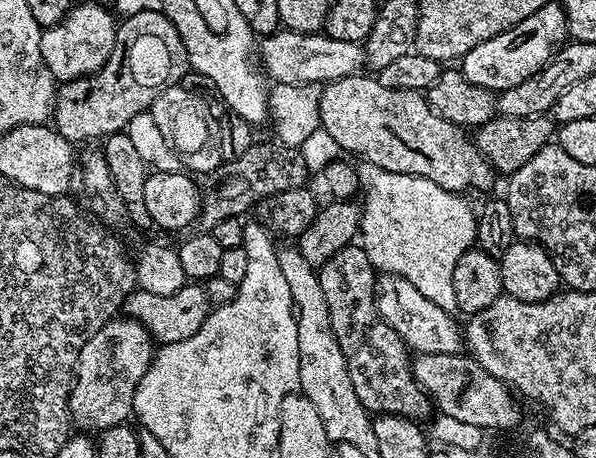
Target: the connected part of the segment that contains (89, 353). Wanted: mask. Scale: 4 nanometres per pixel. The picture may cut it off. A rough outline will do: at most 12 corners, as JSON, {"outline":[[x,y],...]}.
{"outline":[[113,318],[82,346],[68,415],[103,430],[133,415],[152,335]]}

